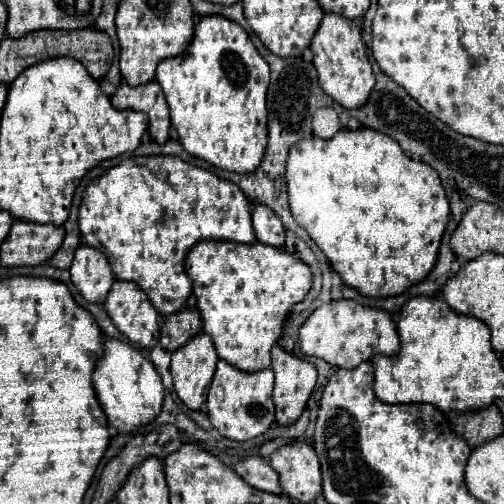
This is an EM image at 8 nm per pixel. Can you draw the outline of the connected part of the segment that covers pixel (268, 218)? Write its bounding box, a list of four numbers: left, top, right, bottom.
[253,204,285,248]

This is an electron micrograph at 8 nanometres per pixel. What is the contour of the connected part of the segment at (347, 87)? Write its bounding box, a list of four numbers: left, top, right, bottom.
[311,14,375,108]

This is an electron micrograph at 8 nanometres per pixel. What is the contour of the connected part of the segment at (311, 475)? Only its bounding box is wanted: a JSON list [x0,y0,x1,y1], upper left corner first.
[269,442,321,502]

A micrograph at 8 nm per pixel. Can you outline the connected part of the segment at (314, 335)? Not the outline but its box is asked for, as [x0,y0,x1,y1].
[299,300,399,368]

